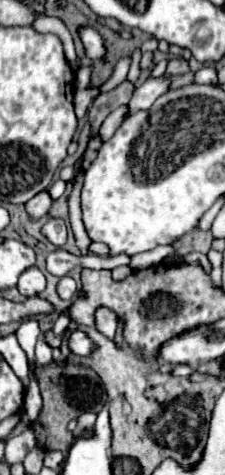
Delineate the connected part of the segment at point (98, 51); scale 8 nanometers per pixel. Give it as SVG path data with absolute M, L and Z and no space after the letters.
M82 25L78 29L78 35L82 39L82 45L86 49L86 57L92 61L102 61L106 57L106 43L102 39L102 35L92 29L90 25Z

